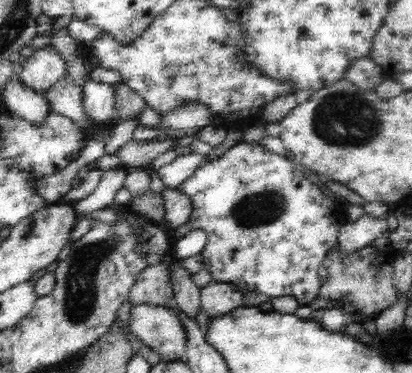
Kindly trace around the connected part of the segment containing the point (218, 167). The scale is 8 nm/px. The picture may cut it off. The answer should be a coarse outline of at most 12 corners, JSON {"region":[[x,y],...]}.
{"region":[[240,141],[178,188],[213,281],[317,299],[345,222]]}

